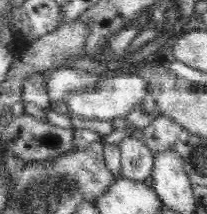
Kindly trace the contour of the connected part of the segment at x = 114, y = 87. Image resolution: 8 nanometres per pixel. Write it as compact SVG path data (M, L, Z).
M137 72L119 74L106 79L104 85L99 88L79 91L66 96L64 100L69 114L89 120L113 120L114 118L126 118L127 113L136 109L143 100L150 98L148 84Z

